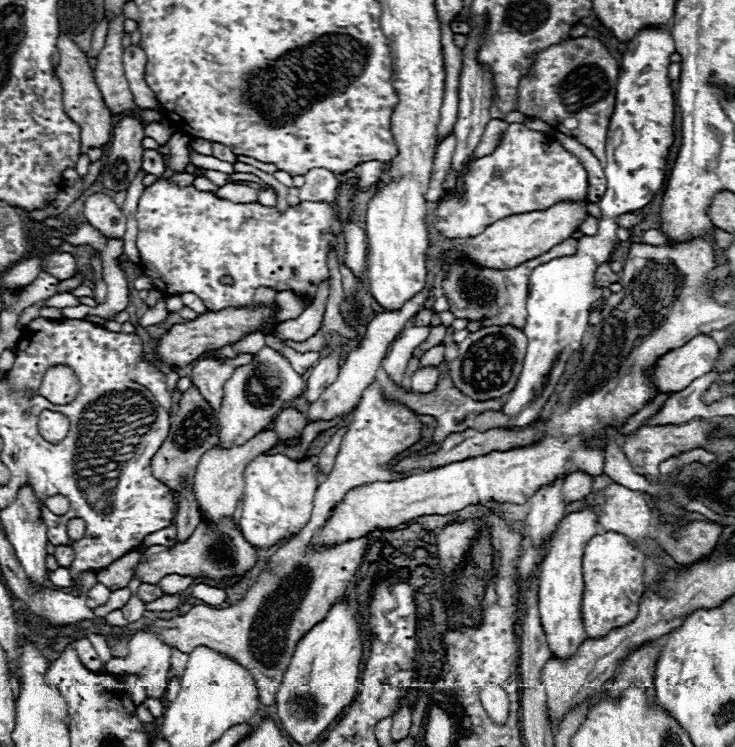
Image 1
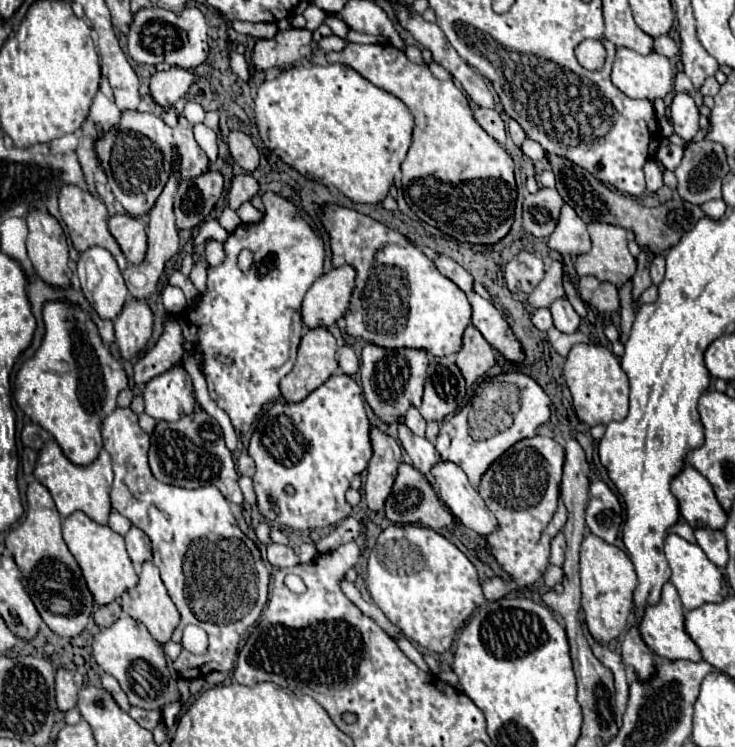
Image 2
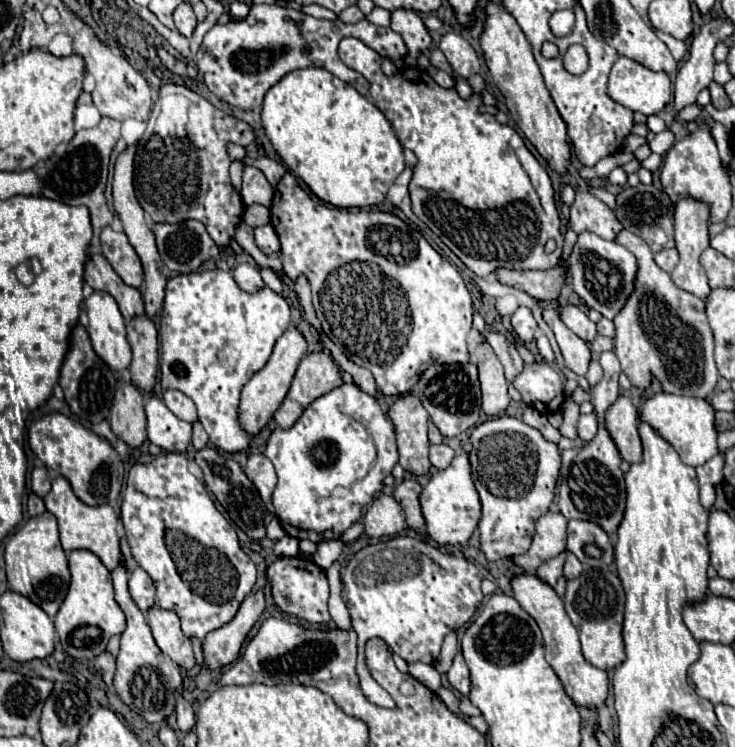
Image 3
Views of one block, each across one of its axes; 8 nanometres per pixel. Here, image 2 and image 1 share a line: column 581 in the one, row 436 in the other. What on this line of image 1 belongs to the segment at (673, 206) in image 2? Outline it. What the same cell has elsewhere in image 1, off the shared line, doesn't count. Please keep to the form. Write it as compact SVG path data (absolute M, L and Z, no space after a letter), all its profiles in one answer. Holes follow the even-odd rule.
M190 386L180 398L176 416L172 416L172 420L170 420L170 430L168 430L164 444L158 448L158 452L154 454L154 458L150 462L152 476L160 482L166 482L168 488L174 488L180 494L178 506L176 506L176 516L174 516L176 542L186 542L200 524L198 506L192 496L192 478L194 478L194 470L196 470L202 454L208 452L216 444L218 444L216 414L210 410L210 406L206 406L206 400L200 396L198 388Z

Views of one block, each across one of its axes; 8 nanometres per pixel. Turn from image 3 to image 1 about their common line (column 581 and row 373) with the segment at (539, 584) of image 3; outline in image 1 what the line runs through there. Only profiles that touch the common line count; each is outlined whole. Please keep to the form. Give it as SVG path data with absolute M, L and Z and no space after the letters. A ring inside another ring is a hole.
M698 334L684 346L674 348L658 358L650 370L650 378L656 390L662 394L684 390L694 378L712 370L716 356L718 344L712 338Z

